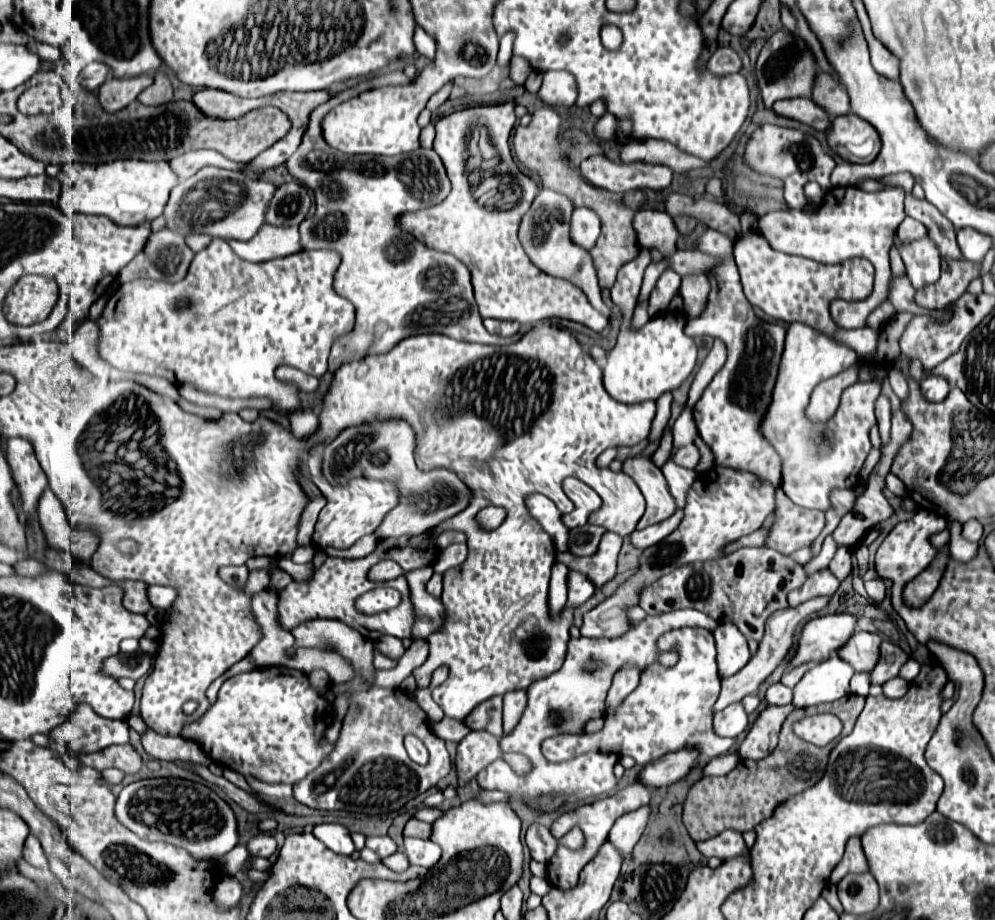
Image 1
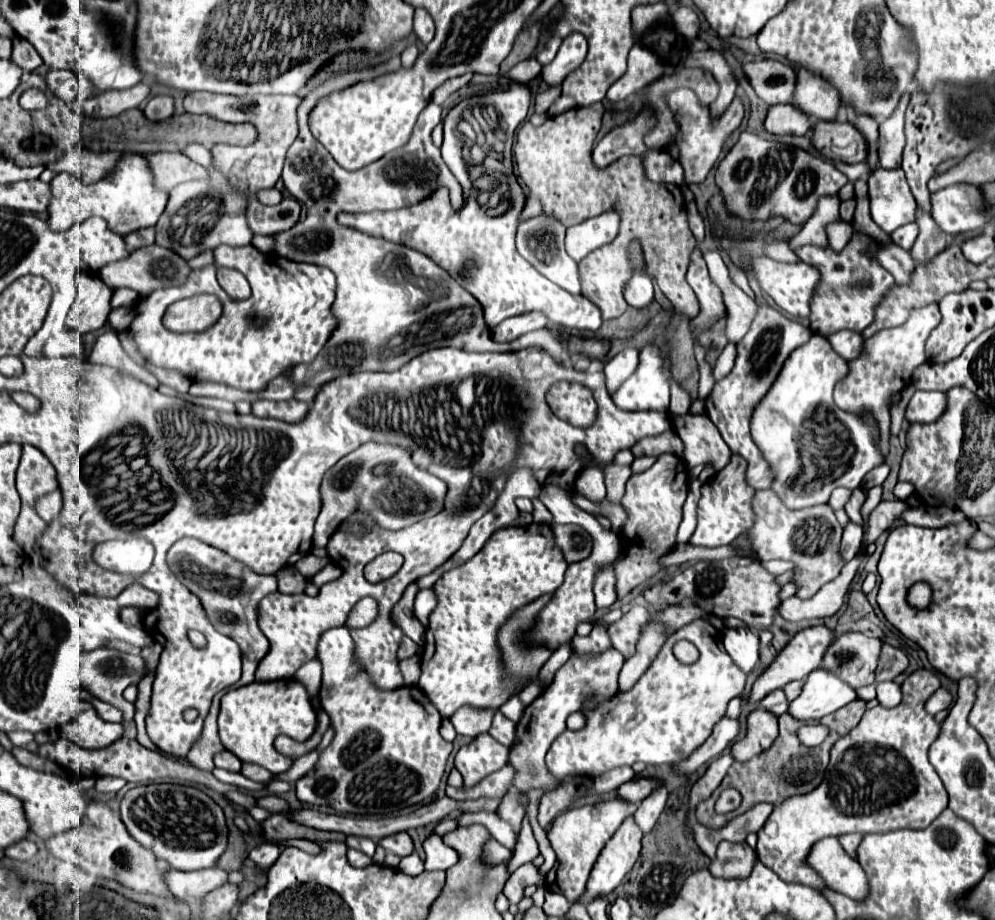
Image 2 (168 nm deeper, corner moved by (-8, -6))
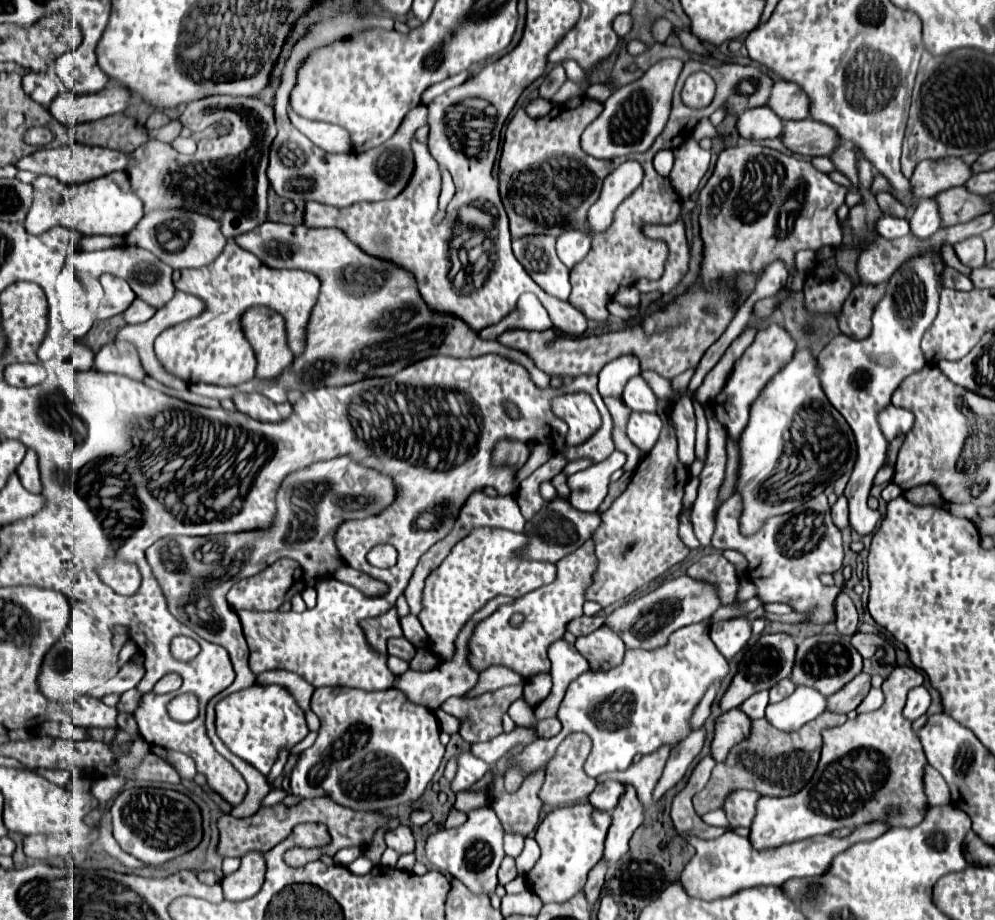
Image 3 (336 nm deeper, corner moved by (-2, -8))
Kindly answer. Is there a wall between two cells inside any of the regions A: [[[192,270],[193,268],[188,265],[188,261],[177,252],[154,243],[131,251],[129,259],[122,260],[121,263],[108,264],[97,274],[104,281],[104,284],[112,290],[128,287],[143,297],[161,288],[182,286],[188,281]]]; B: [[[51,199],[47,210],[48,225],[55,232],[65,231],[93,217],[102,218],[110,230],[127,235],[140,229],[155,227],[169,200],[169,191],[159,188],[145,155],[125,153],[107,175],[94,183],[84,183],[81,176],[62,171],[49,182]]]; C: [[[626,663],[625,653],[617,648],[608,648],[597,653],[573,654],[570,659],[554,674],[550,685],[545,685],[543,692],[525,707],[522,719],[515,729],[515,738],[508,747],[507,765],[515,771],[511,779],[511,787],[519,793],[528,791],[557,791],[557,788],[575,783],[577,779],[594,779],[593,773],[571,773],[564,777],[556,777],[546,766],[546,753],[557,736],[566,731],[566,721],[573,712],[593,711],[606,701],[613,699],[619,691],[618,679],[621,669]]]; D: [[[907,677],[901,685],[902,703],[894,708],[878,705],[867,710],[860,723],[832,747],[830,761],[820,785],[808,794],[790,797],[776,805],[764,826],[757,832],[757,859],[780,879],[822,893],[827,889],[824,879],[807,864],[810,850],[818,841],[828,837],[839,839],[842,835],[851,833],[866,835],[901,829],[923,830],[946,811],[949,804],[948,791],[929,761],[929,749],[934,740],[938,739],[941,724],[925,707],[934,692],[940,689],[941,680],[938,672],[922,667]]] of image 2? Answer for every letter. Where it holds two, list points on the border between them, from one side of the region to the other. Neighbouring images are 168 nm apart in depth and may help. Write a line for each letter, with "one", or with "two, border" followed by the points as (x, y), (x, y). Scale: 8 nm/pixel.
A: one
B: one
C: one
D: one

